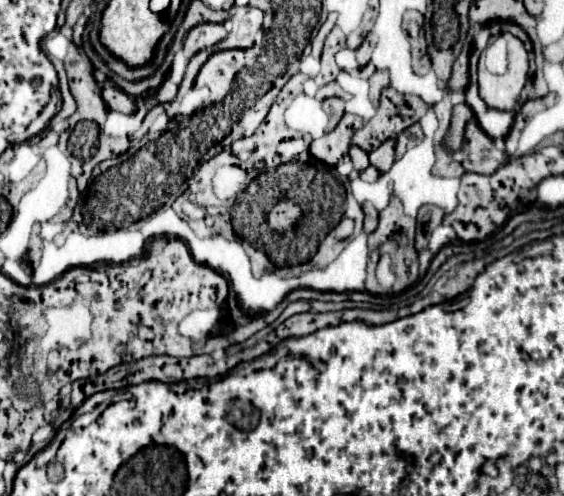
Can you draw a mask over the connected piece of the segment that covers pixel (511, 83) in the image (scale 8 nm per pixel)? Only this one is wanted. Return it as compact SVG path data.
M504 33L502 37L508 43L508 69L496 75L482 67L478 73L480 97L492 109L514 109L528 79L528 53L522 41L512 33Z

